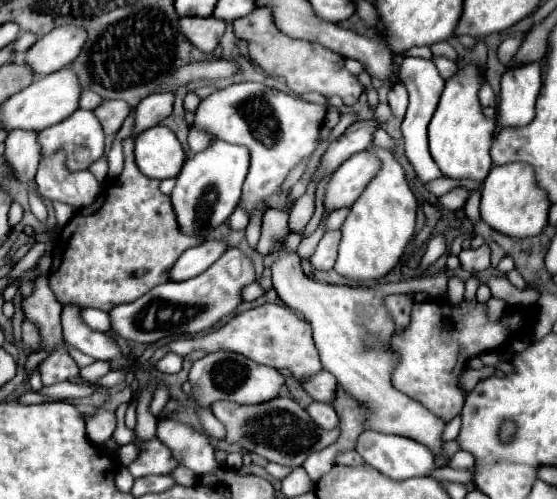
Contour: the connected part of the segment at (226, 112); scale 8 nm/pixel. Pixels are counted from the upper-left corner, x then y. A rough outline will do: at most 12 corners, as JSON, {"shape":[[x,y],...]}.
{"shape":[[257,82],[203,98],[193,126],[249,148],[241,202],[315,152],[325,106]]}

